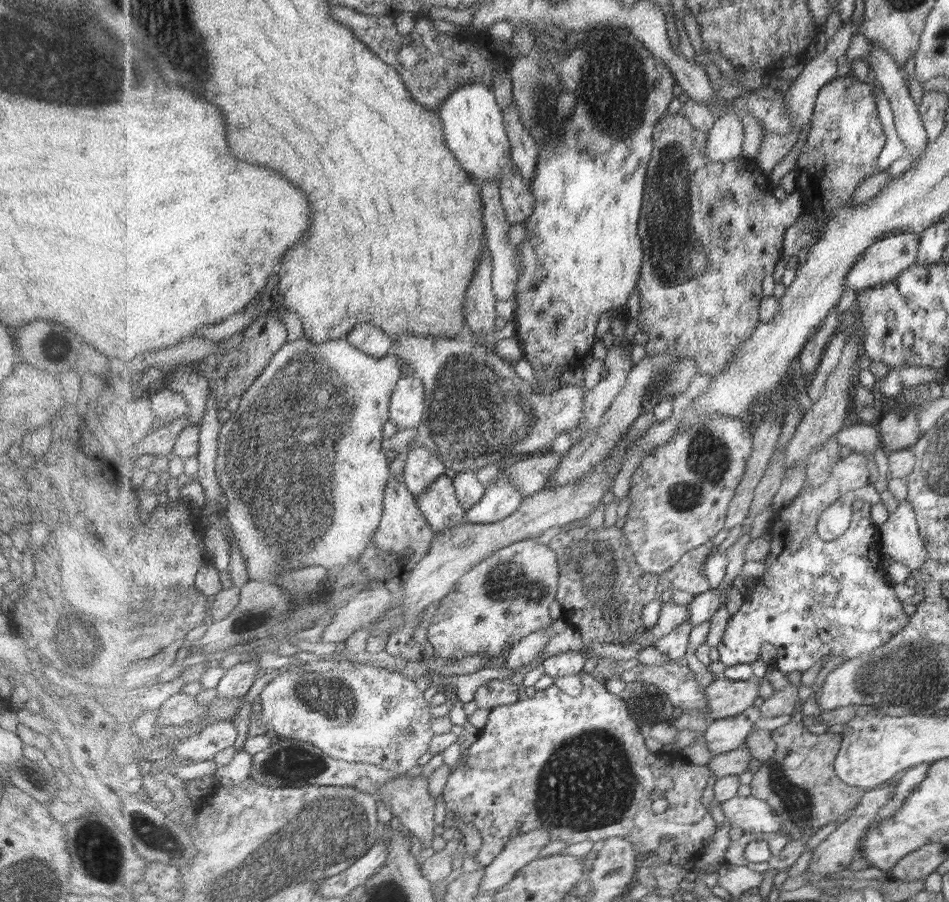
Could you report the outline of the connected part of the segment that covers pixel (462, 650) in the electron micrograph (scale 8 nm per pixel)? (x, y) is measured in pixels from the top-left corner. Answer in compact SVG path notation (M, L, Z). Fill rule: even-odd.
M528 538L502 548L458 580L454 591L440 602L427 628L427 640L439 657L464 659L473 654L498 657L526 636L553 626L551 604L556 600L559 588L559 562L557 554L549 546L537 543L536 539Z

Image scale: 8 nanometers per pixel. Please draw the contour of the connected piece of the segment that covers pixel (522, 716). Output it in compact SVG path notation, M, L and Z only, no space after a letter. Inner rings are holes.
M592 673L580 674L581 683L583 684L582 692L576 697L569 696L561 688L557 688L554 684L546 689L537 691L535 698L522 698L513 704L503 705L495 707L488 714L488 719L482 730L478 732L477 740L472 743L468 749L468 756L465 758L465 764L456 767L451 773L451 778L447 782L447 787L443 792L443 798L446 806L446 813L457 813L463 821L471 821L473 825L481 832L483 836L483 846L479 849L475 856L475 860L479 862L482 868L485 869L489 866L506 847L507 843L515 839L515 836L523 836L527 832L533 832L535 830L545 830L551 841L562 841L570 844L577 844L579 842L599 842L611 838L623 838L627 842L633 844L641 844L643 846L649 846L649 852L651 850L657 850L661 837L673 838L675 841L675 852L684 853L688 858L694 862L697 858L701 858L705 852L707 845L711 844L713 836L720 829L717 822L714 820L712 814L705 808L705 804L701 802L703 798L703 792L705 792L705 786L709 784L709 780L712 777L712 771L706 765L689 764L679 753L653 753L647 750L645 746L645 733L639 728L639 724L631 718L629 714L629 706L625 704L625 700L619 697L619 695L611 694L601 681L595 679ZM663 777L671 777L675 779L675 788L671 788L669 792L657 792L657 783L663 779ZM664 797L668 800L669 808L665 813L655 814L653 810L653 802L657 799Z

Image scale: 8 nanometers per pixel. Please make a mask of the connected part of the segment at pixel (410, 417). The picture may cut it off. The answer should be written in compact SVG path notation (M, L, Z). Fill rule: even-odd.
M416 374L402 377L390 400L390 422L401 430L418 429L426 404L424 381Z

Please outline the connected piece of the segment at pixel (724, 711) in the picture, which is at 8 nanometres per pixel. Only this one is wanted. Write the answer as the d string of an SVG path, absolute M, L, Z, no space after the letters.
M727 678L713 680L705 688L711 721L742 715L759 698L759 682Z

